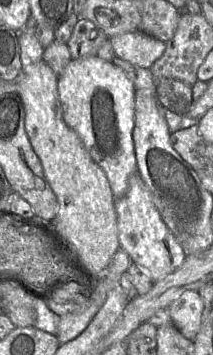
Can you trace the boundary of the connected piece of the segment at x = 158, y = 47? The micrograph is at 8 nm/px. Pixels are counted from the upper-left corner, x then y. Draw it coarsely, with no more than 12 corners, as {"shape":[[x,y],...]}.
{"shape":[[139,30],[110,38],[115,55],[150,68],[166,42]]}

